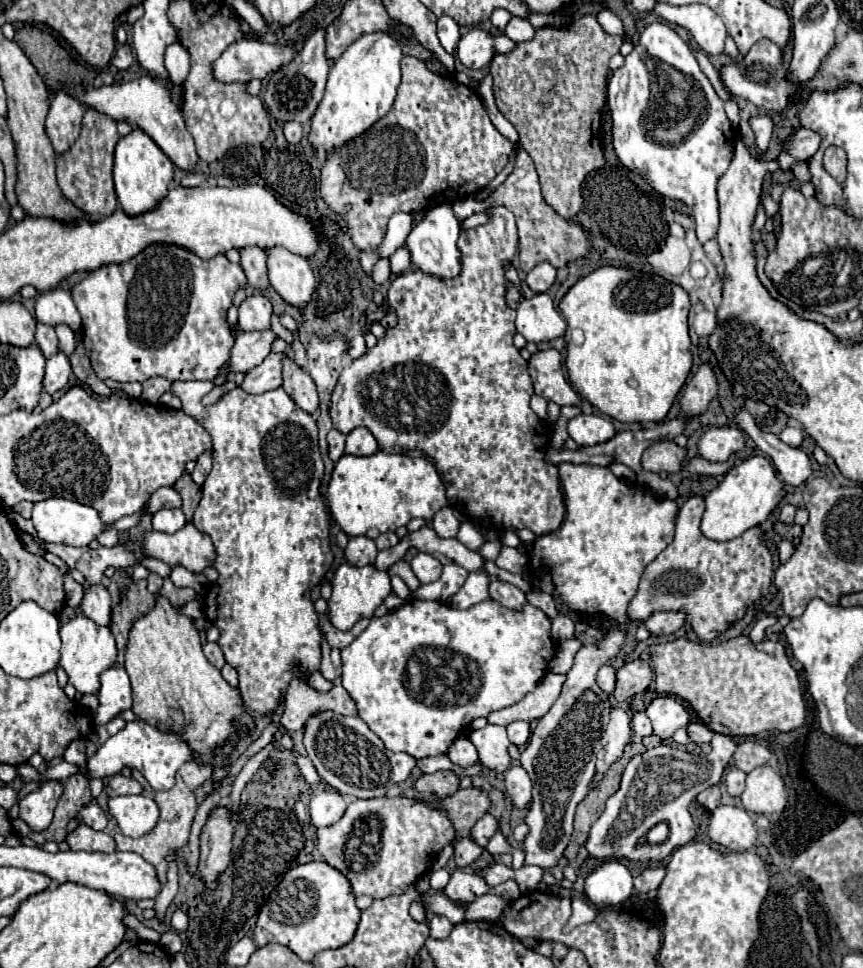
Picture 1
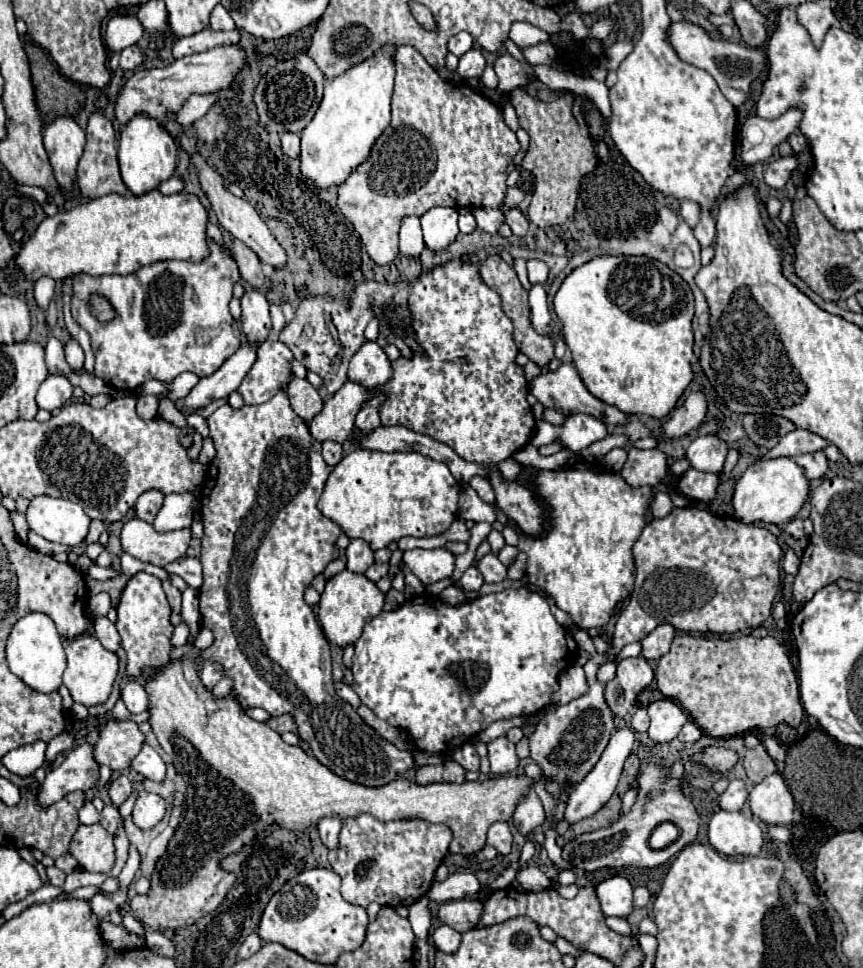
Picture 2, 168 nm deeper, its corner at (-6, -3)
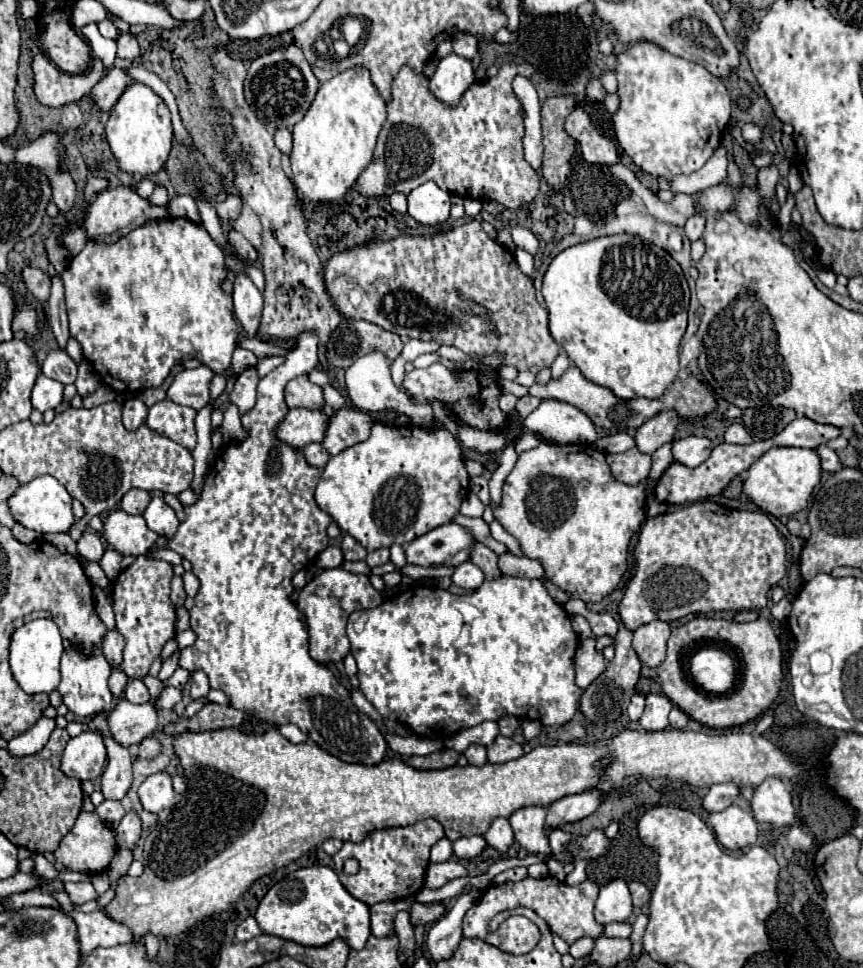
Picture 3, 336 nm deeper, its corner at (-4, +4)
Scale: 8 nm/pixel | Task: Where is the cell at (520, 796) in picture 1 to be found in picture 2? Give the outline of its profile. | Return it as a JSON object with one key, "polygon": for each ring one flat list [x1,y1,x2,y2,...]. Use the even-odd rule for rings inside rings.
{"polygon":[[529,791,529,795,525,795,515,809,513,825,521,835,529,837,535,831,535,827,541,827,543,823,545,823,545,811,541,799,537,797,535,791]]}

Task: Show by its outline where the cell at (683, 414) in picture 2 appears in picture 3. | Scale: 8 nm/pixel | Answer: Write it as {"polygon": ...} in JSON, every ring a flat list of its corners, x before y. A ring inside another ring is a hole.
{"polygon":[[675,410,659,412,651,420,647,420,641,428,637,428,637,432,635,432,637,448,641,452,653,454,659,446,673,440,673,436,677,432,677,424,679,424,679,414]]}

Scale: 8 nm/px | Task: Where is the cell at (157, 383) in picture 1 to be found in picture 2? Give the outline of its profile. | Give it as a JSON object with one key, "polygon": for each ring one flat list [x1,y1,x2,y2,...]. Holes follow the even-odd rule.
{"polygon":[[141,395,137,401,137,415,141,419,155,419,157,405,159,405,159,399,155,395]]}

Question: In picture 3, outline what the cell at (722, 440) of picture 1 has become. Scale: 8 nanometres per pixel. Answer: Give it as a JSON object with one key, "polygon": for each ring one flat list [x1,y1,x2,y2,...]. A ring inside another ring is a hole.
{"polygon":[[687,436,673,444,673,456,675,456,675,462,695,468,695,466,703,464,707,460,707,456,711,456,711,448,713,448,713,442,709,438]]}

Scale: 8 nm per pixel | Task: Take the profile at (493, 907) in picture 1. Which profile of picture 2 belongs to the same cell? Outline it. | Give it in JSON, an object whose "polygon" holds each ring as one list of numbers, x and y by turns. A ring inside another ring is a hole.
{"polygon":[[461,899,461,901,447,901,439,905,437,917,441,923,457,929,459,933,465,933,477,925,477,919,481,917,481,901,475,899]]}

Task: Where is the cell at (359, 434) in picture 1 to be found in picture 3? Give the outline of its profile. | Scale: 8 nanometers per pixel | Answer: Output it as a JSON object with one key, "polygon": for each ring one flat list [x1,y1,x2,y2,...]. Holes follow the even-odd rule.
{"polygon":[[375,350,369,352,367,356,361,356,359,360,355,360,355,364,351,364,351,368,345,370,345,380,347,380,347,392,349,398,353,402,355,408,363,410,363,412,383,412,383,410,395,410,399,414,407,414,411,416,411,420,419,426,431,426,433,422,433,410,429,406,417,406,411,404,407,394,401,392,391,378,391,366,393,360,387,360,387,356,383,356,383,352]]}

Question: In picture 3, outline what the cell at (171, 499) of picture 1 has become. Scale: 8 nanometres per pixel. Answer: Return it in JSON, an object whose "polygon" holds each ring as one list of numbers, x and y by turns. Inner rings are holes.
{"polygon":[[129,490,121,500,121,510,127,514,143,514,149,502,151,494,147,490]]}

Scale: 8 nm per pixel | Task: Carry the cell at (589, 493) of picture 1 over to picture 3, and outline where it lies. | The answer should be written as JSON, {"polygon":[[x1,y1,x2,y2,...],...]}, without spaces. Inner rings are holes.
{"polygon":[[541,442,537,448,519,454,515,468,505,478,501,508,495,508,493,516,511,536,519,540,527,558,539,560,543,564,545,578,549,582,553,582,569,598,579,596,585,604,593,604,609,596,627,572,629,544,645,520,647,492,653,492,655,484,657,480,649,476,637,486,615,480,611,468,605,462,605,454,593,446,561,446]]}

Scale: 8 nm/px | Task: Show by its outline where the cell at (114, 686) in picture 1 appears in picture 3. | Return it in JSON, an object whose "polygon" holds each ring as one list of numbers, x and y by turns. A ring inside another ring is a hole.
{"polygon":[[129,680,125,686,125,698,133,704,145,704,149,702,149,692,143,680]]}

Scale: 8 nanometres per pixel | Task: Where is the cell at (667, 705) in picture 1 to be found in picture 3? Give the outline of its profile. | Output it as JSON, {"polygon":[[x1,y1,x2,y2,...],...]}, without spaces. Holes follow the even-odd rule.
{"polygon":[[649,694,645,712,643,712,639,724,645,730,649,730,649,732,665,730,669,726,669,712,671,712,671,708,673,708,673,704,669,702,667,696,663,696,663,694]]}

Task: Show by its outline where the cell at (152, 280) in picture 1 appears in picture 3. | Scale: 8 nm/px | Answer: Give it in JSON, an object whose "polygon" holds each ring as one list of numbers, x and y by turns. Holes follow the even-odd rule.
{"polygon":[[165,218,133,230,111,246,87,242,61,278,65,284,71,338,81,344,83,356,93,364,101,382,115,392,125,394,161,386,169,370,181,364,183,358,197,358,217,374,229,368,239,324,233,314,233,300,221,288,227,280,225,250,201,224,187,218],[99,290,109,296,103,304,99,302]]}

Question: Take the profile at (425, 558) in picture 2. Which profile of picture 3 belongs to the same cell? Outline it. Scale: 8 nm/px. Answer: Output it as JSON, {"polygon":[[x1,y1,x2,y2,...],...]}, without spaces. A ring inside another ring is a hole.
{"polygon":[[443,524,415,538,407,550,407,562,415,566,459,566,469,558,473,538,459,524]]}

